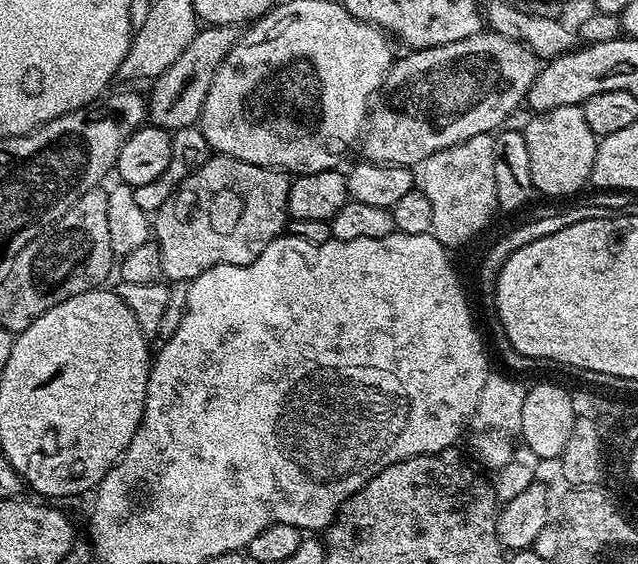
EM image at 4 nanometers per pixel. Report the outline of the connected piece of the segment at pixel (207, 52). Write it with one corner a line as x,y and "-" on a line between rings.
206,25
199,28
198,34
188,43
184,55
168,67
159,77
153,78
148,93
149,124
167,131
183,129
189,125
198,125
202,116
204,99
208,99
208,87
212,87
212,79
224,63
228,51
238,42
240,29
237,25

